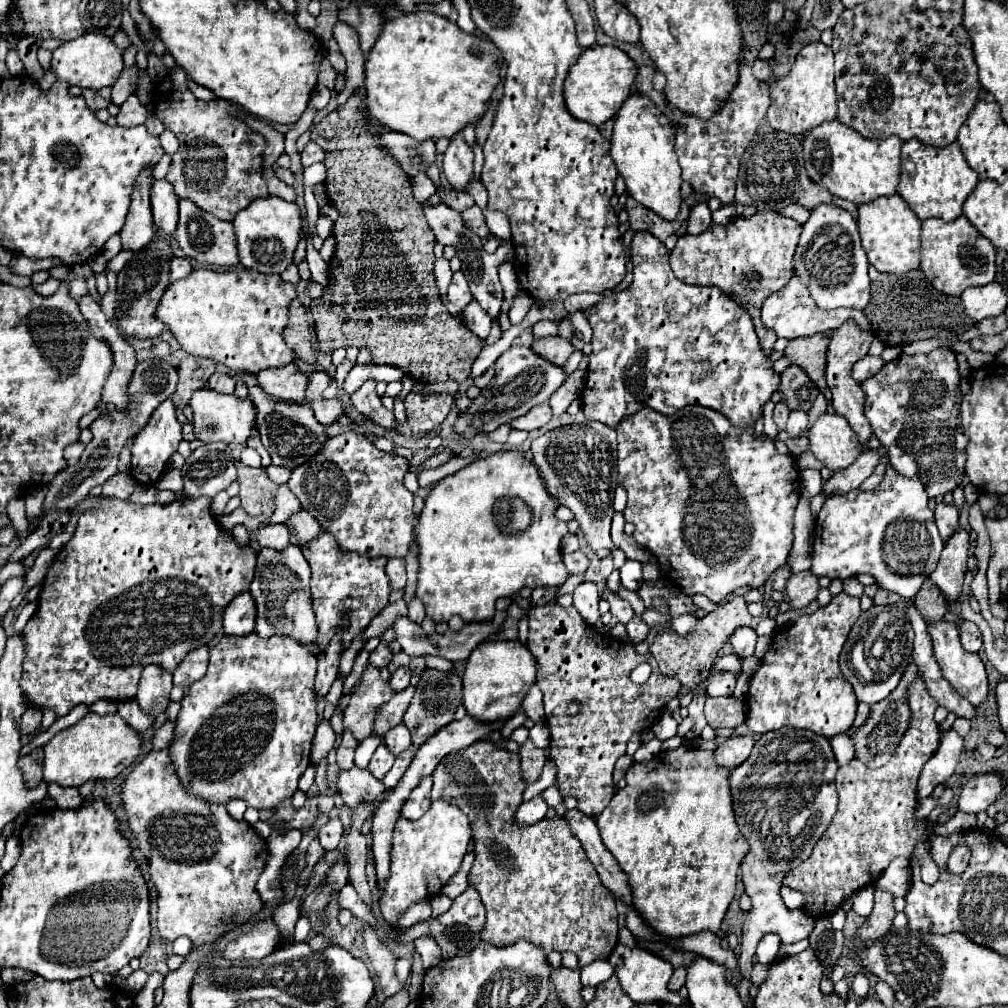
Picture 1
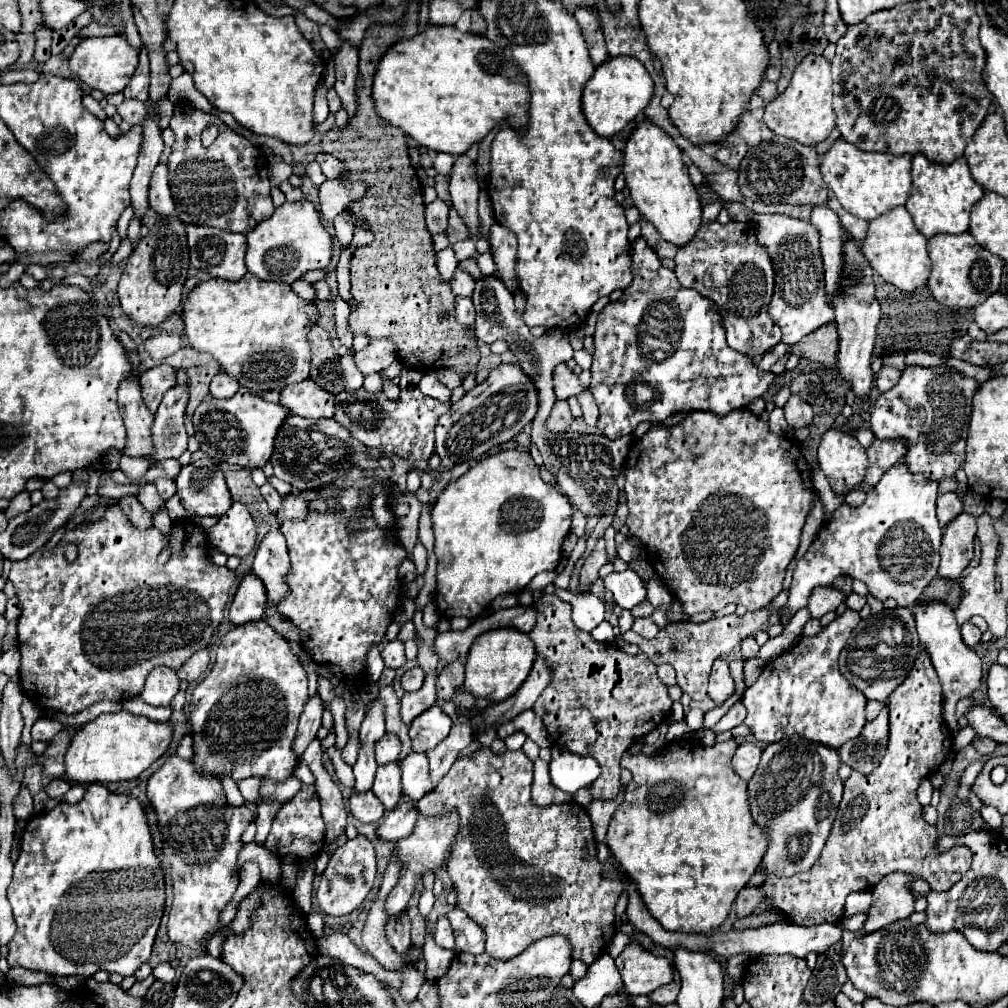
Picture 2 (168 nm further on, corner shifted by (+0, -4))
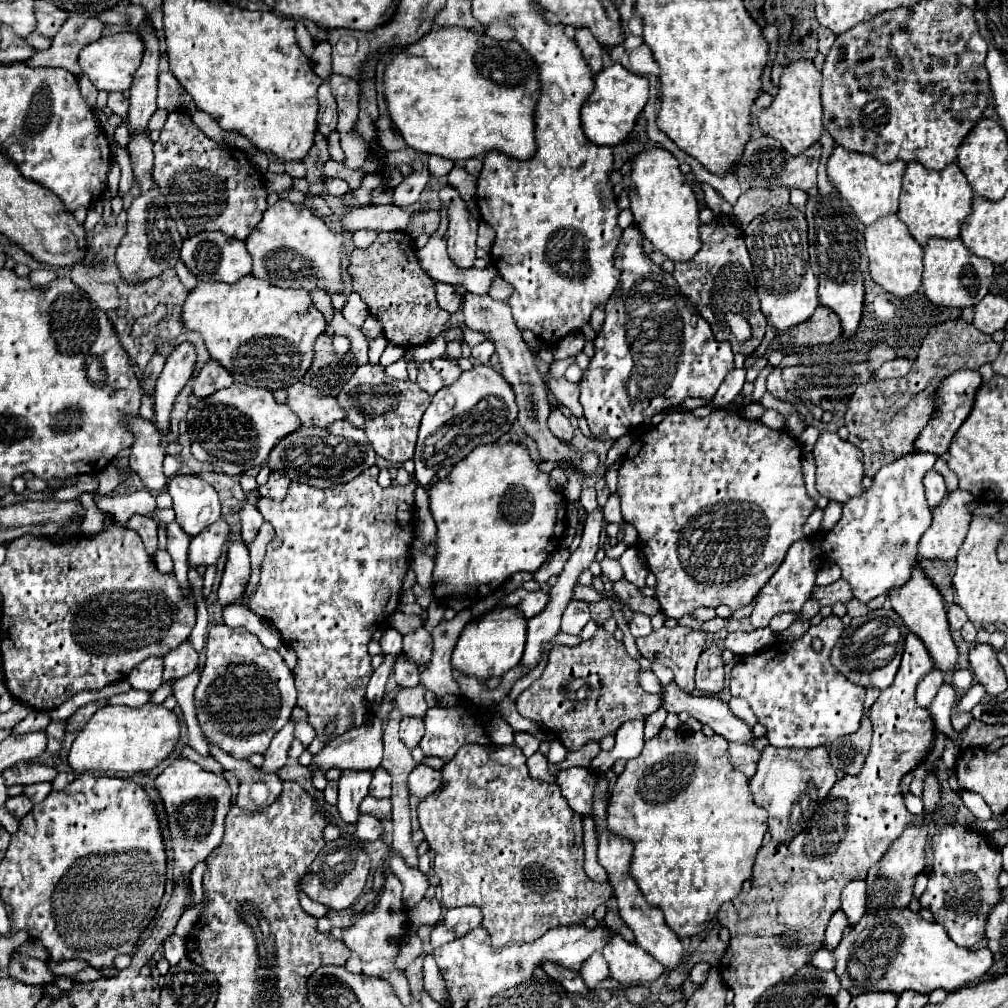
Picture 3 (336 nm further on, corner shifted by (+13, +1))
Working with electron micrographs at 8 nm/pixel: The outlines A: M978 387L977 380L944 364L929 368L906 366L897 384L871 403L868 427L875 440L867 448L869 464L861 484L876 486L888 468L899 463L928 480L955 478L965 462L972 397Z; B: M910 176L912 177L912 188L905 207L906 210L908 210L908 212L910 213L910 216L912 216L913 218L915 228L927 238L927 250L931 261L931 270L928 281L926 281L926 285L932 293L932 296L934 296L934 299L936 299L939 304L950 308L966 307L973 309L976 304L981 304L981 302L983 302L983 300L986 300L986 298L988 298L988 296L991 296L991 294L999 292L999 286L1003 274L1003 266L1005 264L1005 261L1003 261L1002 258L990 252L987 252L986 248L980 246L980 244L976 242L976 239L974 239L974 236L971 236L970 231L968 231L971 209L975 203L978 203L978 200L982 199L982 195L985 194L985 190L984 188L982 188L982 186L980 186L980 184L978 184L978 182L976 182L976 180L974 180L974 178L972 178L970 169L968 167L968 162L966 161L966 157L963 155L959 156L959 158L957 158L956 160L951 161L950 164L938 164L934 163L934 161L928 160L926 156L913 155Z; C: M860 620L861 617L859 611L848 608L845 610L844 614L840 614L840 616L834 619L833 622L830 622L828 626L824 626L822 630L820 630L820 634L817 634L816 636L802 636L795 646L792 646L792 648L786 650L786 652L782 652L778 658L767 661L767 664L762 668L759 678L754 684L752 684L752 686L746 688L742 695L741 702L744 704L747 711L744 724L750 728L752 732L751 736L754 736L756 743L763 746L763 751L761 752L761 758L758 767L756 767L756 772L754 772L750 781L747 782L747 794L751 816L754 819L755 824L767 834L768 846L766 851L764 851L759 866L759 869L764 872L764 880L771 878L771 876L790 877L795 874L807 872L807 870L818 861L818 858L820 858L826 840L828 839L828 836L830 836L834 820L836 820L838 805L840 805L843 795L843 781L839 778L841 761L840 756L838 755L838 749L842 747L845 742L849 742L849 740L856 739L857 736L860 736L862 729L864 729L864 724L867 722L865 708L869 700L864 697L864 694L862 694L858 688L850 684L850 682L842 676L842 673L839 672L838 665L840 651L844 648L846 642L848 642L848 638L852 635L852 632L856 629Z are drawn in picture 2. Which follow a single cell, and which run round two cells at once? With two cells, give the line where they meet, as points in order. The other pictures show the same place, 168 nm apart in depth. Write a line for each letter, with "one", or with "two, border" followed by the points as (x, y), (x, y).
A: two, border (875, 439), (903, 439), (906, 443), (902, 462)
B: two, border (967, 231), (963, 231), (960, 234), (943, 232), (932, 235), (927, 239)
C: two, border (763, 746), (785, 736), (798, 734), (814, 742), (823, 743), (826, 746), (837, 749)

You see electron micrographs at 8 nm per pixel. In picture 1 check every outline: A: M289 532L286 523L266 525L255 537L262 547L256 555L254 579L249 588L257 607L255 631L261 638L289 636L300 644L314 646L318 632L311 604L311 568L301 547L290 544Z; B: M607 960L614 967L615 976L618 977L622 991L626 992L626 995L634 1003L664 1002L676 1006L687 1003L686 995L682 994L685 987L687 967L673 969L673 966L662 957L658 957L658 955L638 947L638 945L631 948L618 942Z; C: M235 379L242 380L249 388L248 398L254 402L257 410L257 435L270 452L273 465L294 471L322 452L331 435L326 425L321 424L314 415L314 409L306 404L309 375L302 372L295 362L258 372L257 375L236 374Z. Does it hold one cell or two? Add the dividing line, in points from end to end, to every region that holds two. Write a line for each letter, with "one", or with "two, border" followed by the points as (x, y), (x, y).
A: two, border (289, 544), (281, 549), (262, 547)
B: two, border (674, 969), (666, 986), (670, 991), (681, 993)
C: two, border (256, 375), (257, 383), (274, 397), (286, 399), (294, 403), (305, 403)

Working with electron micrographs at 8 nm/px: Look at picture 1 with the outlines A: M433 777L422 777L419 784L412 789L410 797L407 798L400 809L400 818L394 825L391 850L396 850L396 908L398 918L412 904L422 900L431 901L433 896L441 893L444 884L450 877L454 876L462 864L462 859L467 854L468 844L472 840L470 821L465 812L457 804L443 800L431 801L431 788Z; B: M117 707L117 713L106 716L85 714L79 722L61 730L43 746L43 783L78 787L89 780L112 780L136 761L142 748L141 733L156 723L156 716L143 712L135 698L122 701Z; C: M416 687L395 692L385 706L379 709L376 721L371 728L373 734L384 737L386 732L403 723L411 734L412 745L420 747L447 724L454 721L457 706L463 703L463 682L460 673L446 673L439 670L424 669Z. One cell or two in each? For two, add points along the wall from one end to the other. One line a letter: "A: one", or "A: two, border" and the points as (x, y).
A: two, border (431, 801), (427, 809), (417, 819), (400, 818)
B: two, border (117, 712), (129, 725), (140, 733)
C: two, border (415, 687), (410, 703), (403, 714), (403, 722)

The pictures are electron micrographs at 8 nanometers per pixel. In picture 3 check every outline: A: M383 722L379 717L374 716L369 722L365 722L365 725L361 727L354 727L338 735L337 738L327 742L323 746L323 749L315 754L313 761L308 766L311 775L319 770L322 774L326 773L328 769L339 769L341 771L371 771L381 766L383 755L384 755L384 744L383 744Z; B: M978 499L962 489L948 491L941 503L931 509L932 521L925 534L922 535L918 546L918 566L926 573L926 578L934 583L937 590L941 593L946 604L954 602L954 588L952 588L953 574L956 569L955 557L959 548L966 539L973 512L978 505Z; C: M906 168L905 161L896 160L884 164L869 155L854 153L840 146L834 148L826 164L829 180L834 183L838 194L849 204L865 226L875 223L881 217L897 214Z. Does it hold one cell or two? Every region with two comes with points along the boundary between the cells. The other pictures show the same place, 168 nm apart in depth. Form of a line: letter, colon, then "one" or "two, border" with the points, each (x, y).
A: one
B: two, border (919, 559), (921, 557), (942, 561), (954, 560)
C: one

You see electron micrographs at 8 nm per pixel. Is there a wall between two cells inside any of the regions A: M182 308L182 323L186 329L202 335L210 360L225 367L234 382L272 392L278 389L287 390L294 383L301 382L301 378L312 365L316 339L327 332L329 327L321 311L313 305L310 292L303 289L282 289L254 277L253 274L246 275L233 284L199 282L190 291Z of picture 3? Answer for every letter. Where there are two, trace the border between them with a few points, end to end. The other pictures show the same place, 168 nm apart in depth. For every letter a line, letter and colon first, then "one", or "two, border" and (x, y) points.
A: one

